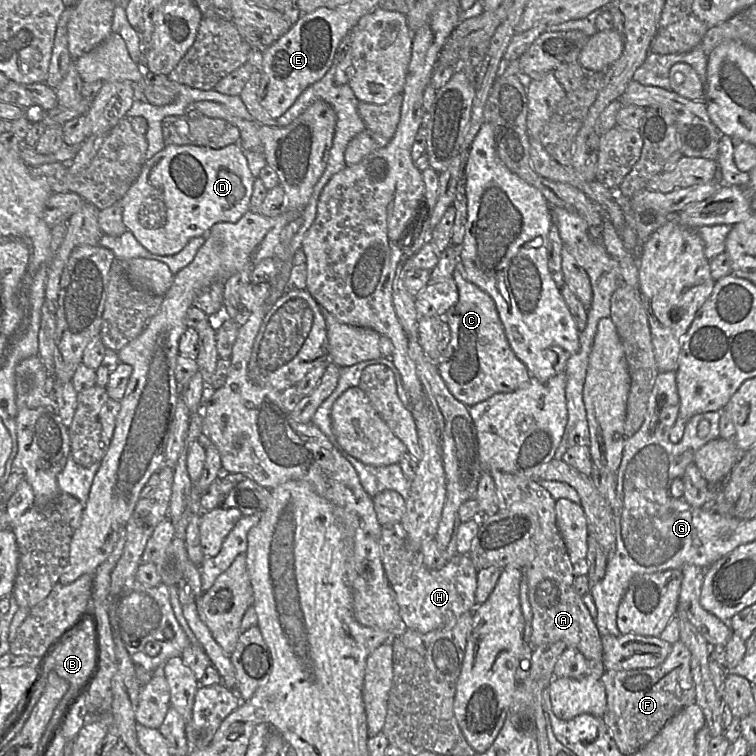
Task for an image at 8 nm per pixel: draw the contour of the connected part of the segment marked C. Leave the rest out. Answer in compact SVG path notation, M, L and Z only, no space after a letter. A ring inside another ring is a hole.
M455 271L452 275L458 288L457 303L442 316L450 330L450 341L446 349L439 354L437 367L449 392L466 406L474 406L493 395L509 393L525 386L532 378L526 366L516 357L505 336L496 306L492 298L473 283Z

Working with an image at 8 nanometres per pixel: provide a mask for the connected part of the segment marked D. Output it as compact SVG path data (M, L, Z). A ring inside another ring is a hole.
M238 143L221 149L169 145L144 162L138 178L120 200L122 220L147 251L174 255L192 238L206 235L213 225L235 223L249 212L255 180L246 152Z

